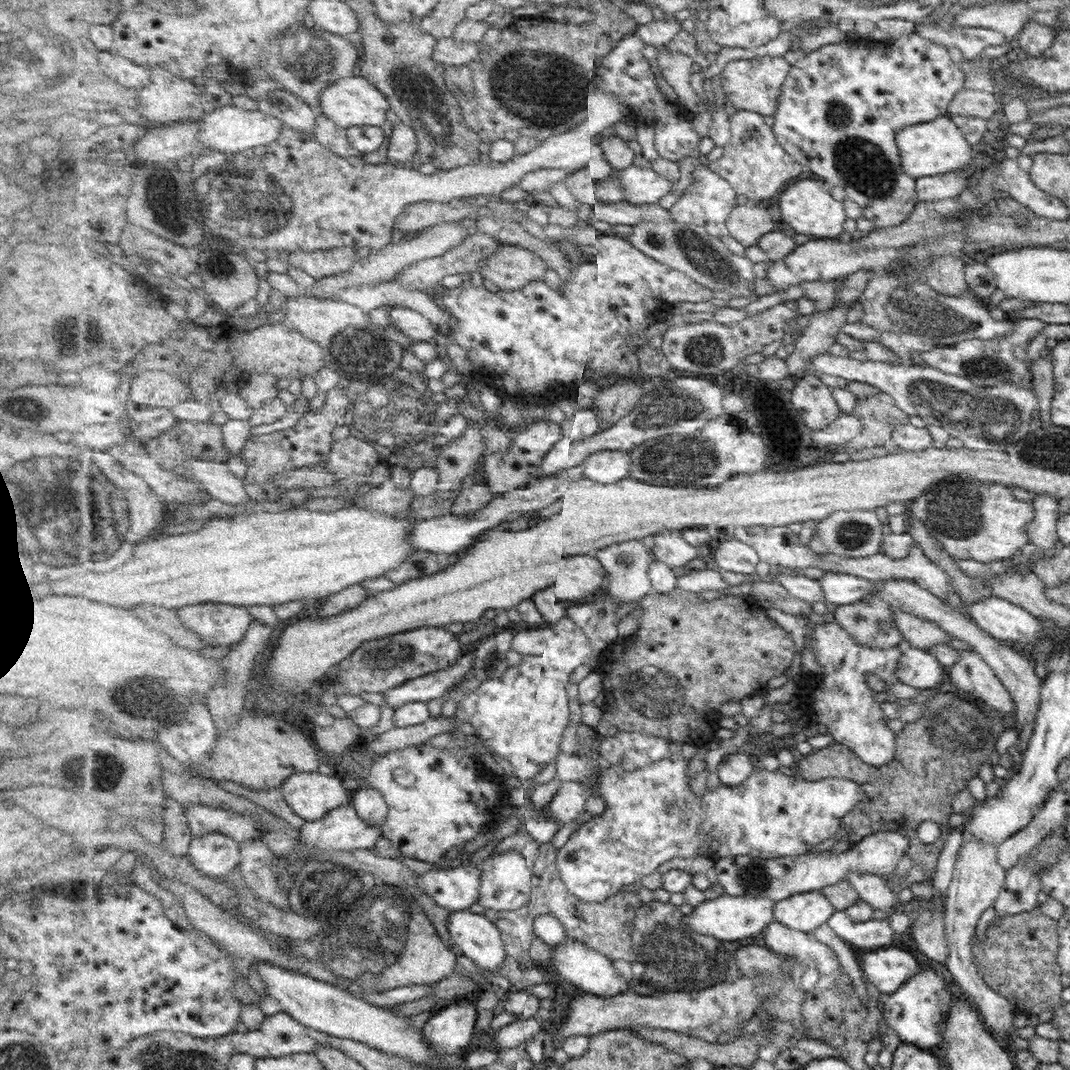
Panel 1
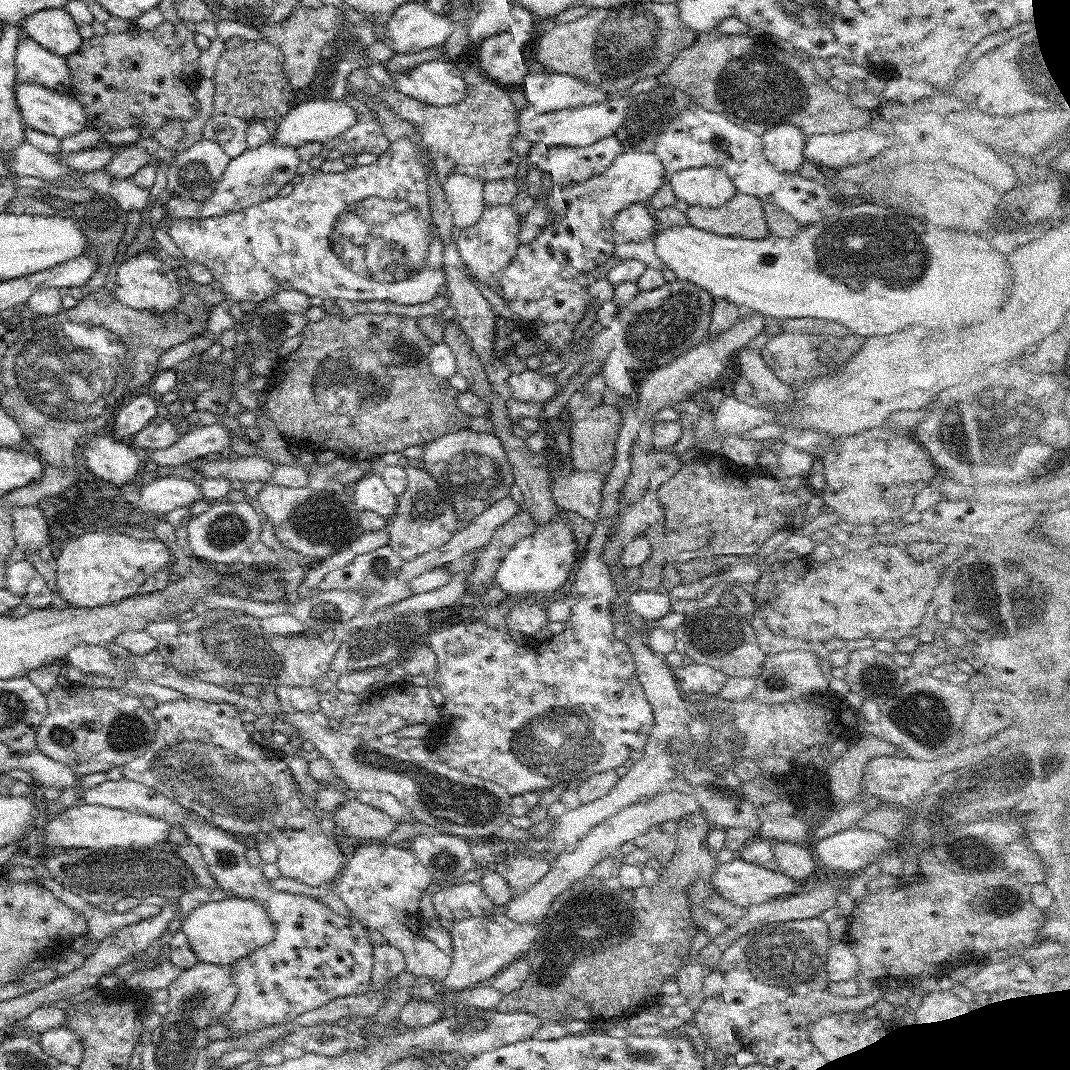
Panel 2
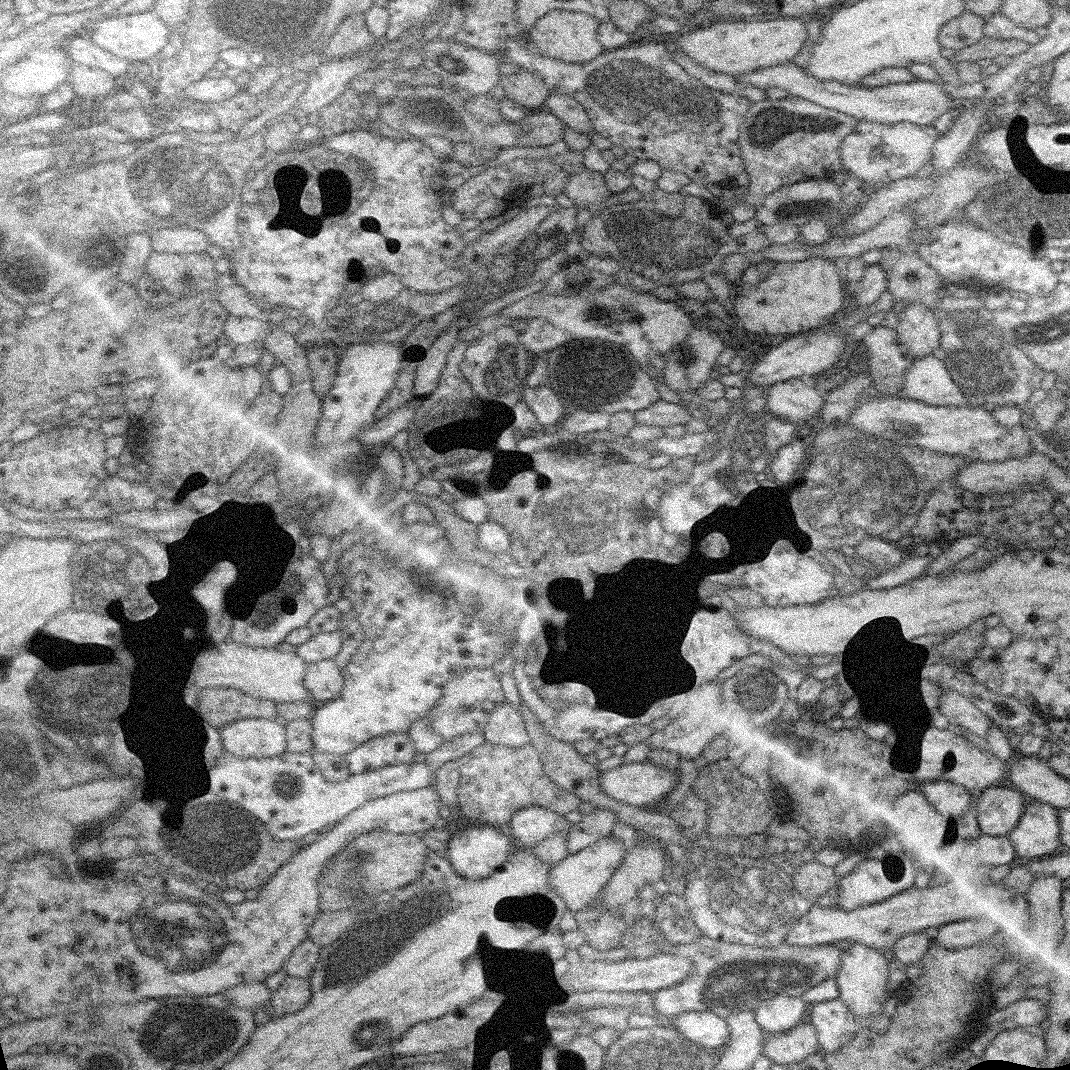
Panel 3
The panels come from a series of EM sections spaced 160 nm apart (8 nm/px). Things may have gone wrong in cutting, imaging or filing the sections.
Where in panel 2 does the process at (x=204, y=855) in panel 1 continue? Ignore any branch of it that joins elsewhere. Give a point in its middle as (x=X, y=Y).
(x=780, y=145)

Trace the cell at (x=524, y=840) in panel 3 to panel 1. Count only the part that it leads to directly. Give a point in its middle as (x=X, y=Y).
(x=592, y=971)

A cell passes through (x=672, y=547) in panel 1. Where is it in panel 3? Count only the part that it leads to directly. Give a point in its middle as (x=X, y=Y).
(x=550, y=406)

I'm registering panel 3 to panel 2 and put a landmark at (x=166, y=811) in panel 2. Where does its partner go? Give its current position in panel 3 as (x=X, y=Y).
(x=709, y=65)

